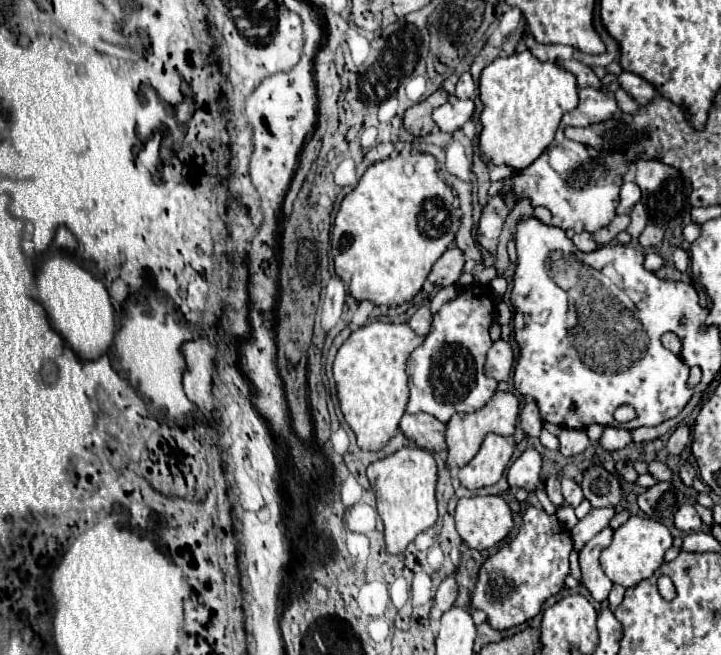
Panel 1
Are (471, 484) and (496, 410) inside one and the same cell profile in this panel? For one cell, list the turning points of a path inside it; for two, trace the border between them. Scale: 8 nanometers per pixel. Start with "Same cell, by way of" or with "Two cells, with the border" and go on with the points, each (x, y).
Two cells, with the border (455, 473), (476, 456), (484, 438), (488, 434), (494, 433), (512, 438)

